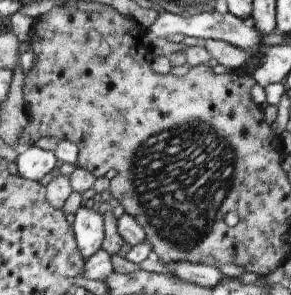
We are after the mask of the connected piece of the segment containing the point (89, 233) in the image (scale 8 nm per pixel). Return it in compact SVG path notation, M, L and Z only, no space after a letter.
M83 205L75 214L75 233L82 254L89 259L103 245L105 221L103 214L94 206Z

